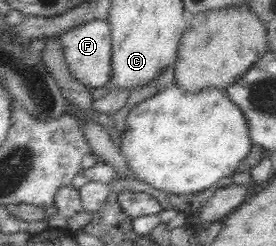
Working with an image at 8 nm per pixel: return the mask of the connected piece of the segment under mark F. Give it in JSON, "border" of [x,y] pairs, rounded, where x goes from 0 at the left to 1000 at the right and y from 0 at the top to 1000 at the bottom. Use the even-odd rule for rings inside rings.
{"border":[[[326,81],[210,142],[250,293],[322,366],[380,350],[406,305],[402,114],[388,81]]]}

